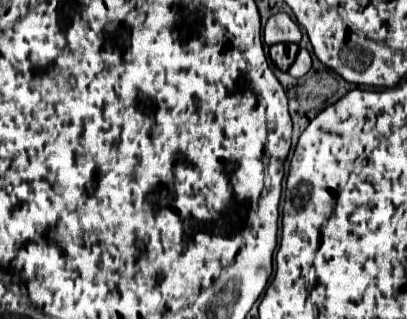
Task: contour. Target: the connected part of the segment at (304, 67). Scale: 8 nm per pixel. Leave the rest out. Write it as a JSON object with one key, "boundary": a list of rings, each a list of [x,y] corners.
{"boundary":[[[299,49],[293,65],[289,67],[289,75],[293,75],[295,79],[299,79],[299,77],[303,77],[309,69],[311,69],[311,55],[309,55],[307,49]]]}

